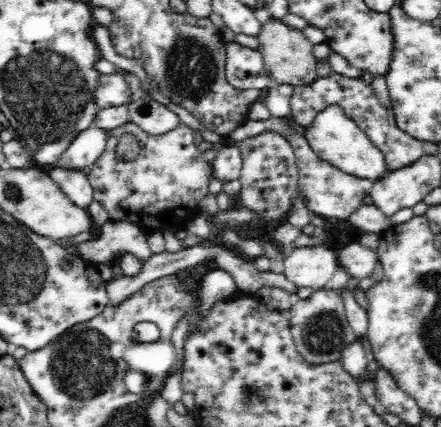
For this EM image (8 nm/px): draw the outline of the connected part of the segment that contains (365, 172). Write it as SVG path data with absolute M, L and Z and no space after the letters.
M332 105L316 114L309 126L305 127L304 139L318 154L320 159L331 163L343 172L358 178L368 178L374 182L388 175L385 157L366 136L357 123L350 119L337 105Z

